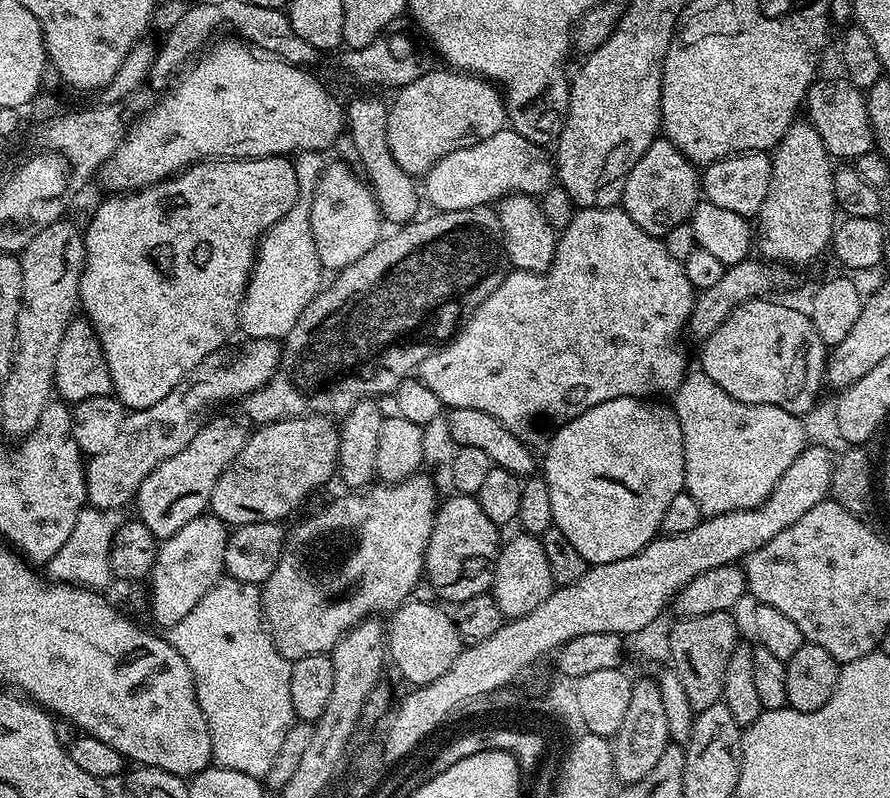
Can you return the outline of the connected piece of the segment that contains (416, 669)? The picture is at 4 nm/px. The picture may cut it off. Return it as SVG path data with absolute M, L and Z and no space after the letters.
M409 599L391 613L386 624L386 652L396 663L396 668L409 680L409 685L419 686L434 682L434 678L442 678L450 666L454 666L454 658L458 658L462 641L456 629L455 619L440 609L439 603L427 604Z

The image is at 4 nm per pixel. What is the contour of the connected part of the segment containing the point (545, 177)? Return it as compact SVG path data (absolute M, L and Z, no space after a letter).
M506 126L498 134L490 134L490 138L482 138L473 144L457 146L450 154L436 162L422 180L422 192L438 212L450 210L470 210L474 206L492 206L506 196L519 194L522 196L541 197L547 188L554 184L554 160L547 147L528 140L518 134L511 126Z

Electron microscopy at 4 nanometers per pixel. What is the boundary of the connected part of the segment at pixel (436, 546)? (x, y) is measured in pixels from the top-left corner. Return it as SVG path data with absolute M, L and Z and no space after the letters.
M452 494L448 501L441 503L436 510L434 526L430 534L430 542L424 551L424 571L426 579L434 586L437 597L441 601L452 600L453 605L461 604L466 598L474 598L478 594L488 592L492 587L492 576L496 572L496 560L502 547L501 529L490 518L486 518L486 510L482 510L476 496Z

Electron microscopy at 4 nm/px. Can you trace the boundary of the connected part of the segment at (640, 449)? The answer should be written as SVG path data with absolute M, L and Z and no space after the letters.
M627 396L626 398L614 398L610 402L602 402L566 422L563 426L555 429L547 441L548 449L542 456L542 475L546 486L550 486L550 507L554 510L552 523L555 528L566 534L568 541L578 549L578 554L588 560L589 565L605 564L606 562L618 562L618 558L630 558L630 554L638 554L655 540L661 531L666 510L670 510L670 502L678 498L678 494L684 491L684 439L682 438L682 426L678 422L675 411L667 403L656 404L655 399L641 398L639 396Z

